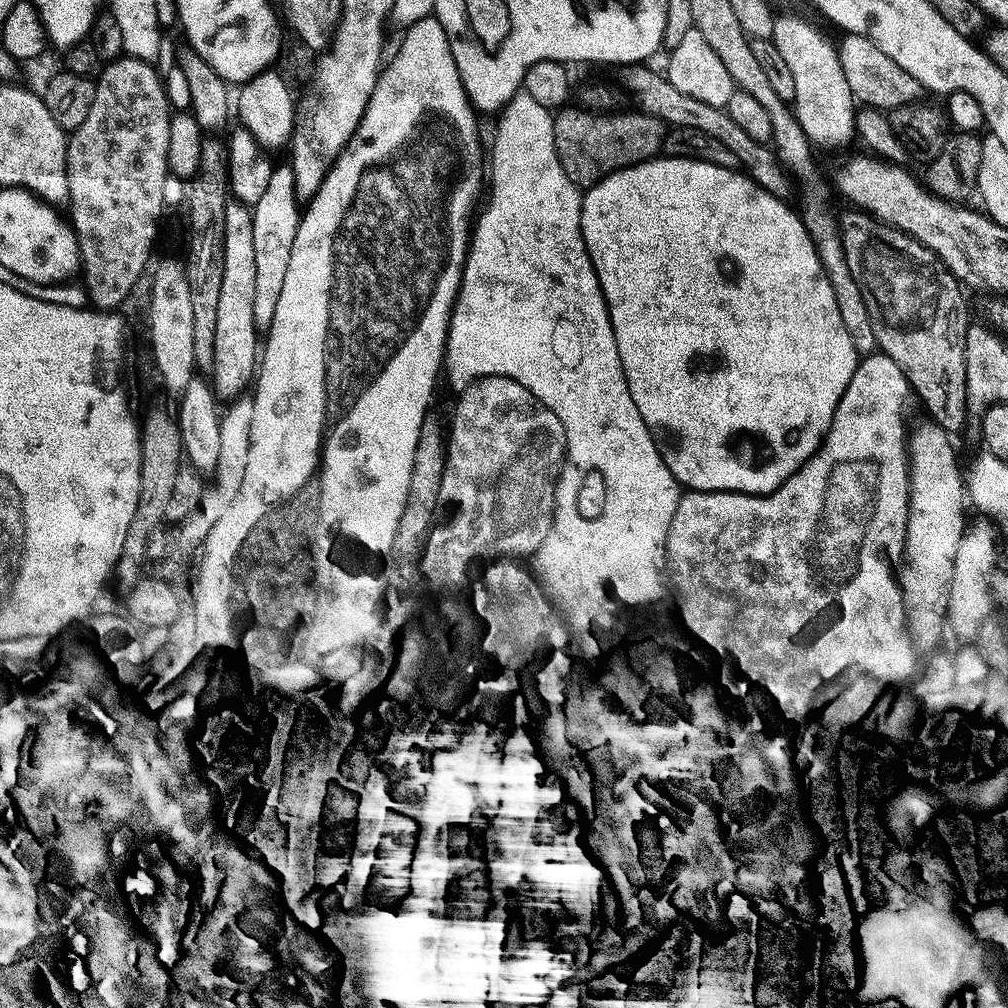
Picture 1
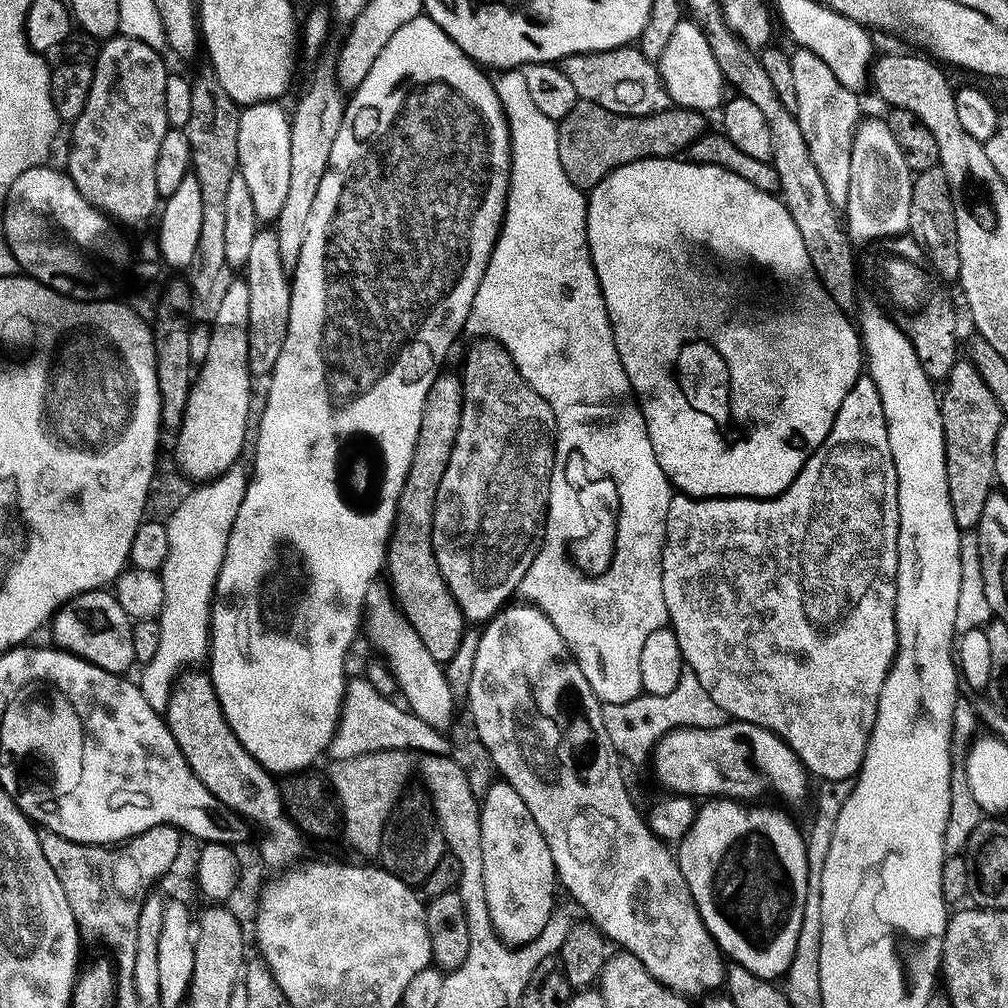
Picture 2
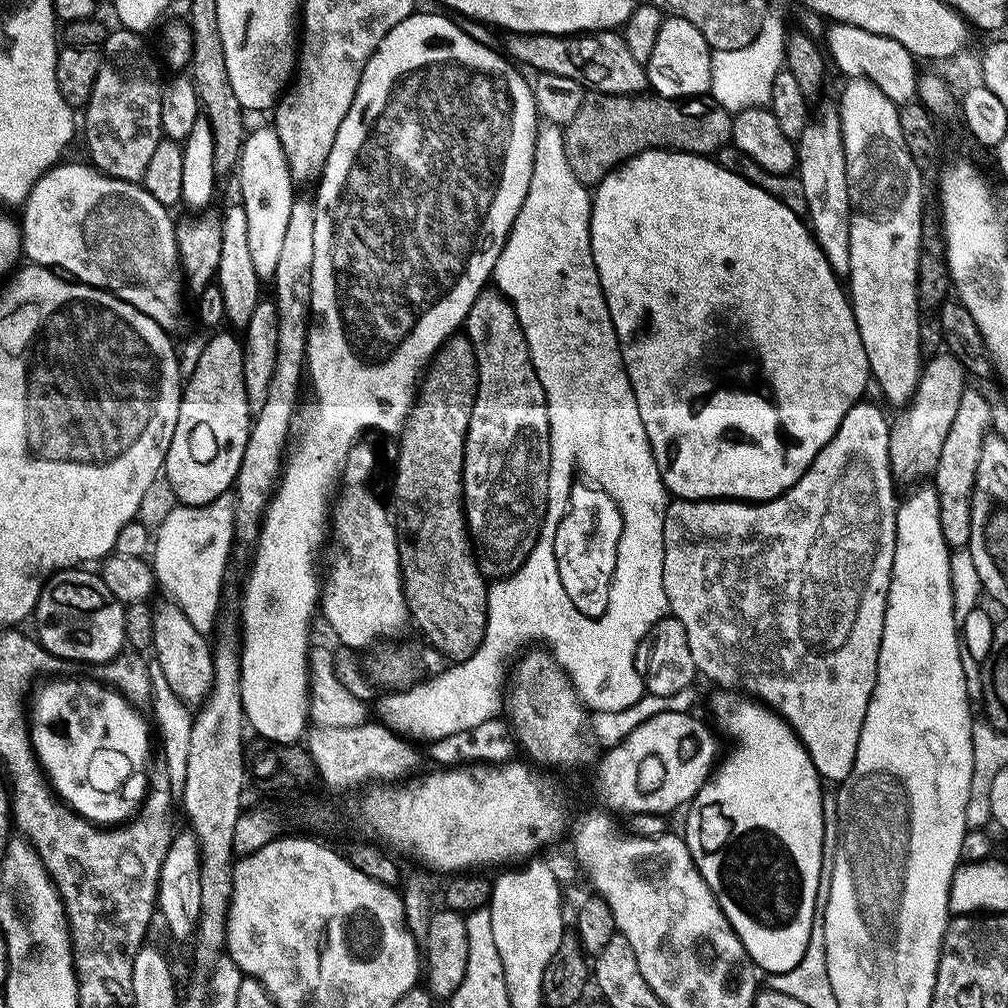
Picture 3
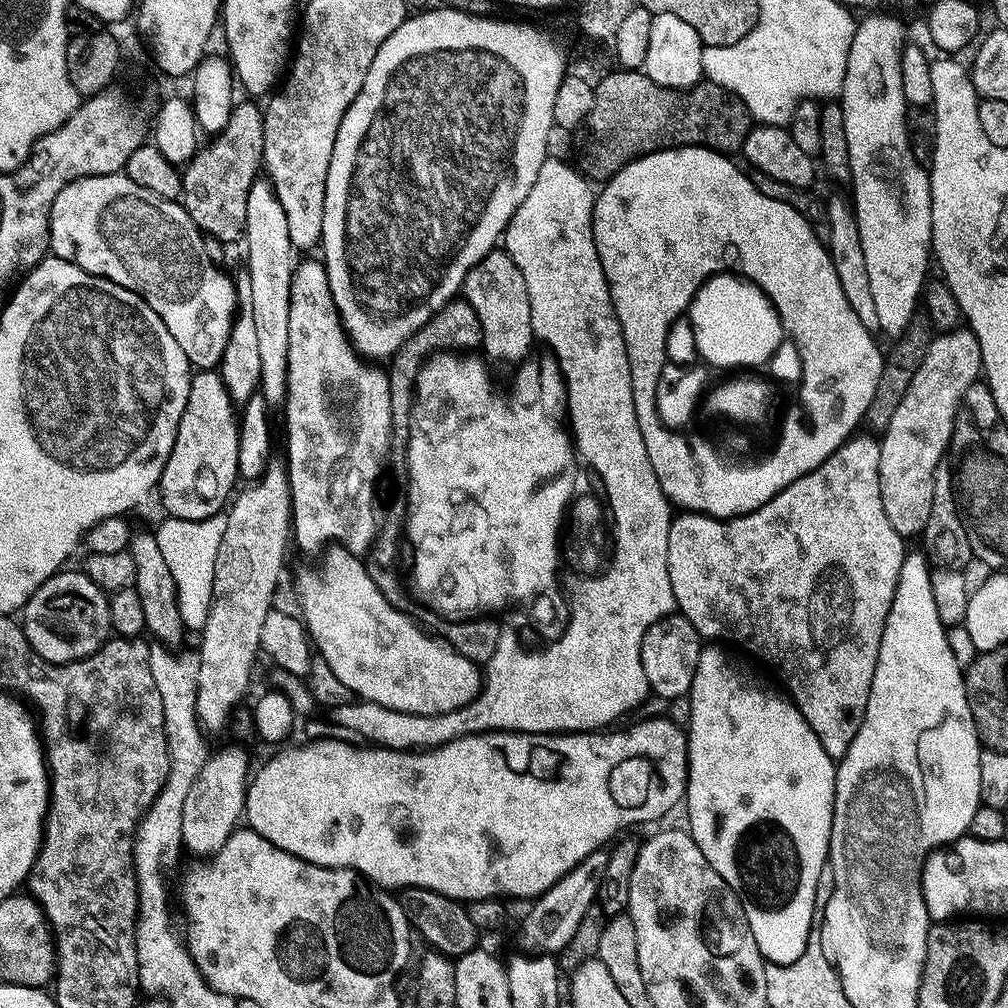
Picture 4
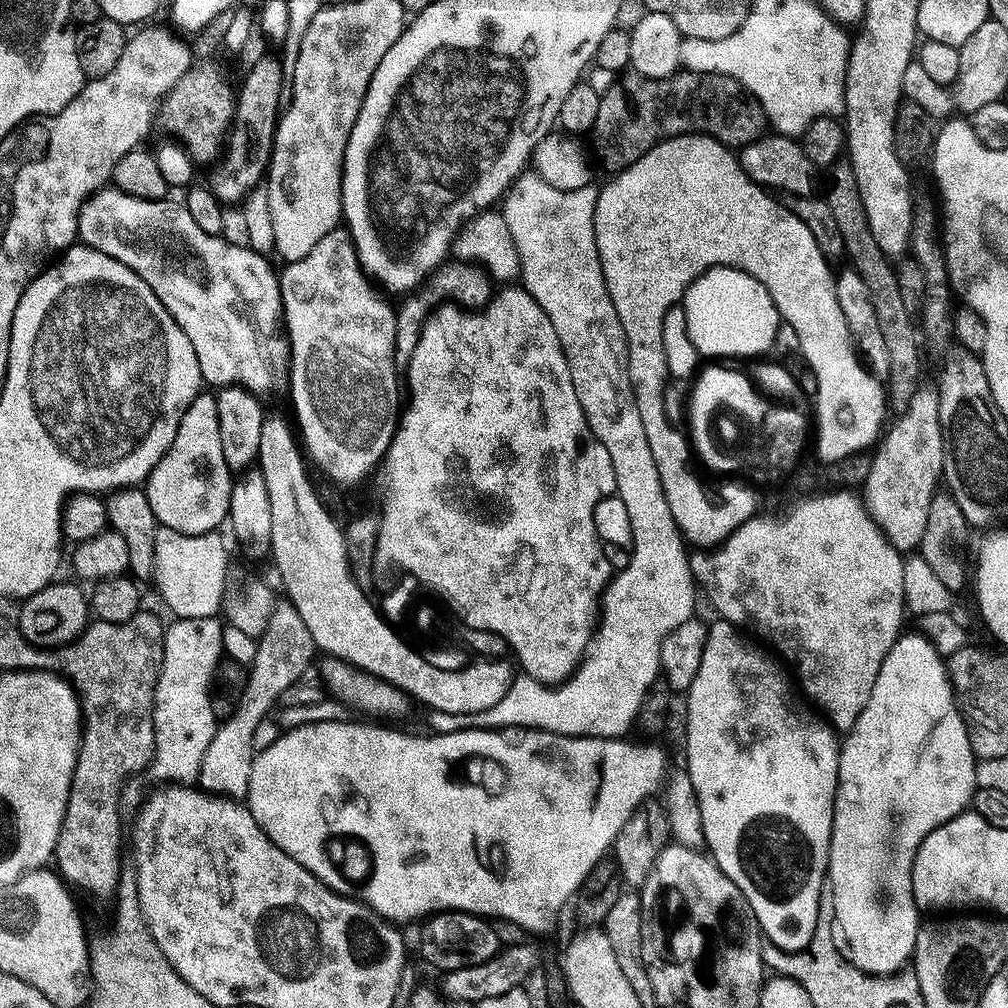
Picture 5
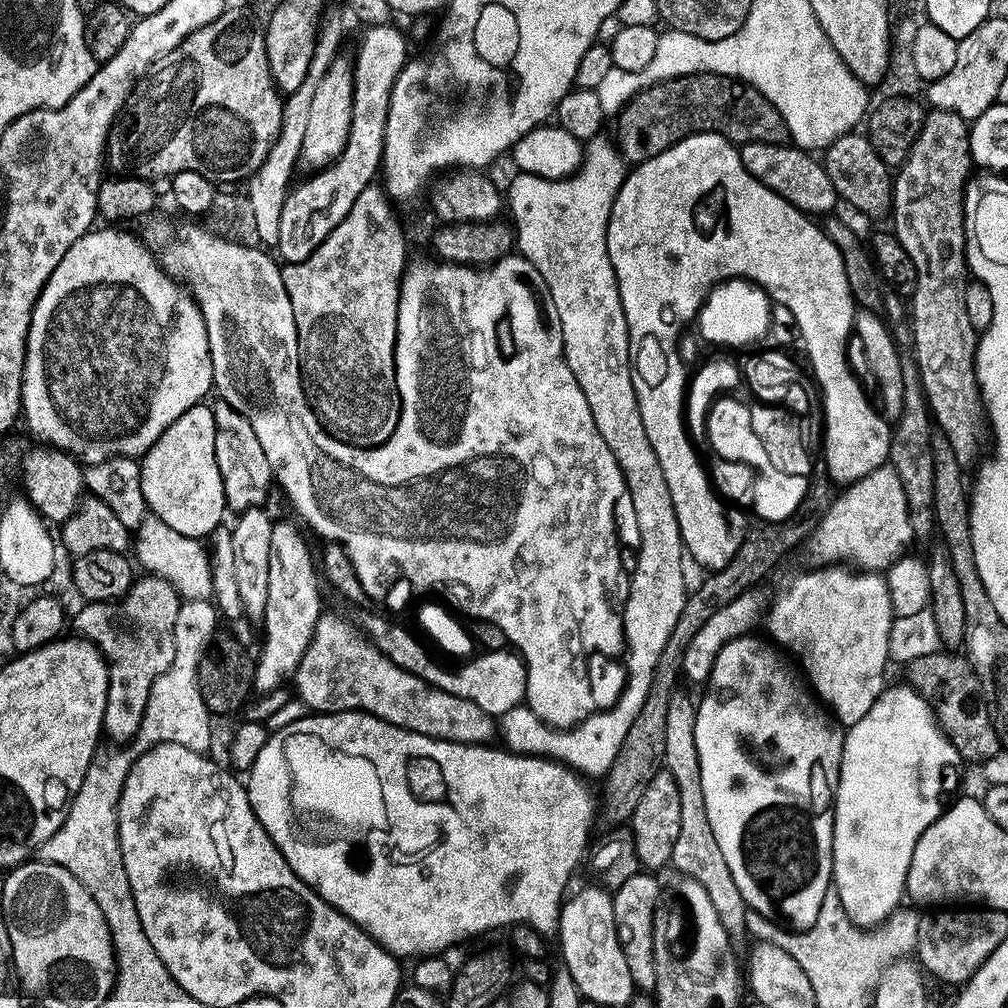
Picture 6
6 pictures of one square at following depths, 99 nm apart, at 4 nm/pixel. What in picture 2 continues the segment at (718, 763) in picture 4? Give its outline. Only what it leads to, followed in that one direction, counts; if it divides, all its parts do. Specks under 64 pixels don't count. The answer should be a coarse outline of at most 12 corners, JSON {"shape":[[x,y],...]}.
{"shape":[[716,798],[678,846],[735,967],[776,982],[799,948],[805,837]]}

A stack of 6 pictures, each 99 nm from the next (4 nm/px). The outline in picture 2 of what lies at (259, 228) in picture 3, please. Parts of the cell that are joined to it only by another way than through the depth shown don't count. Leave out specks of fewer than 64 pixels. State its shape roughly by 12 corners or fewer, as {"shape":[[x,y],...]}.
{"shape":[[245,107],[238,175],[254,214],[277,223],[290,191],[292,121]]}

